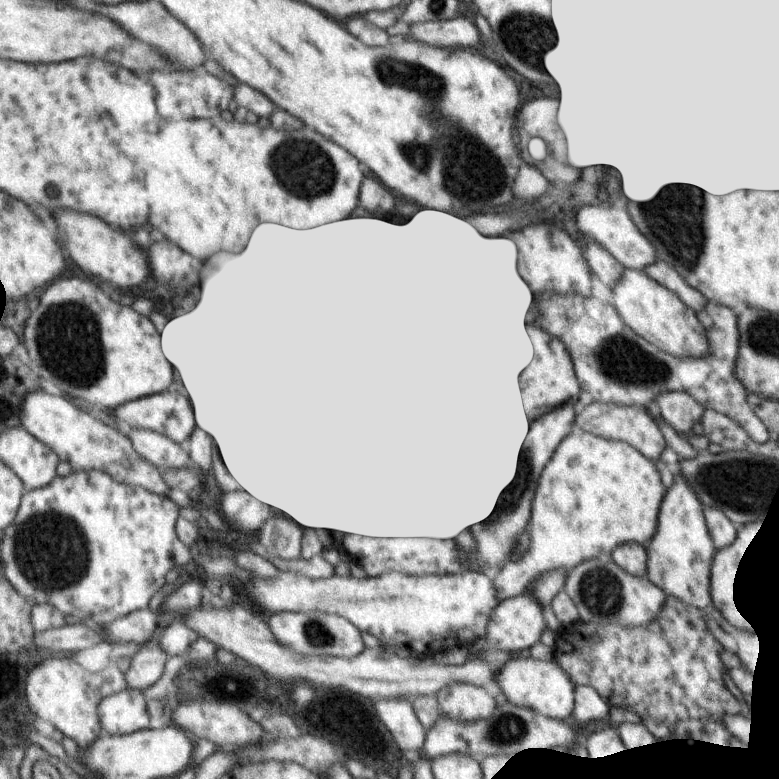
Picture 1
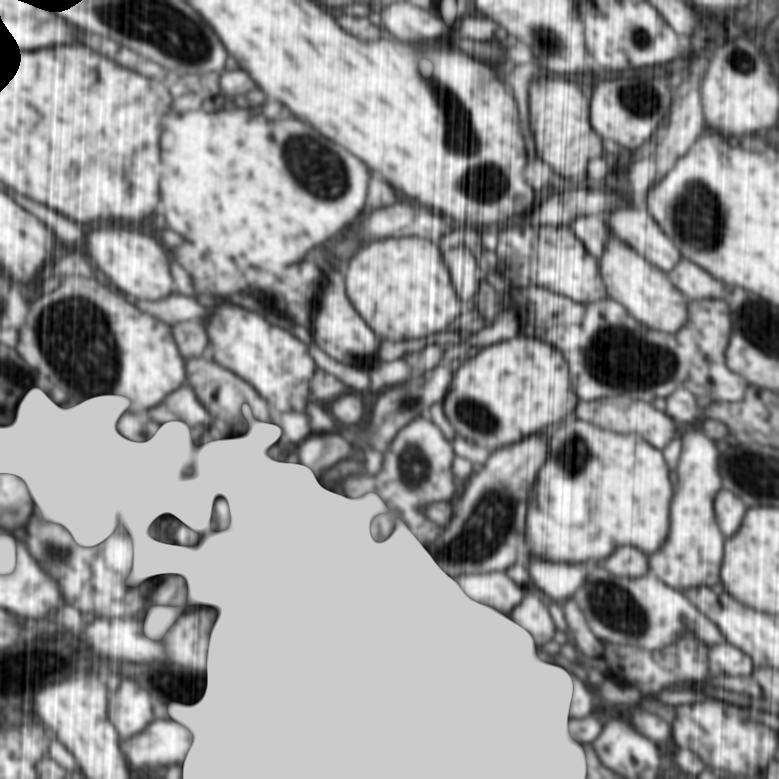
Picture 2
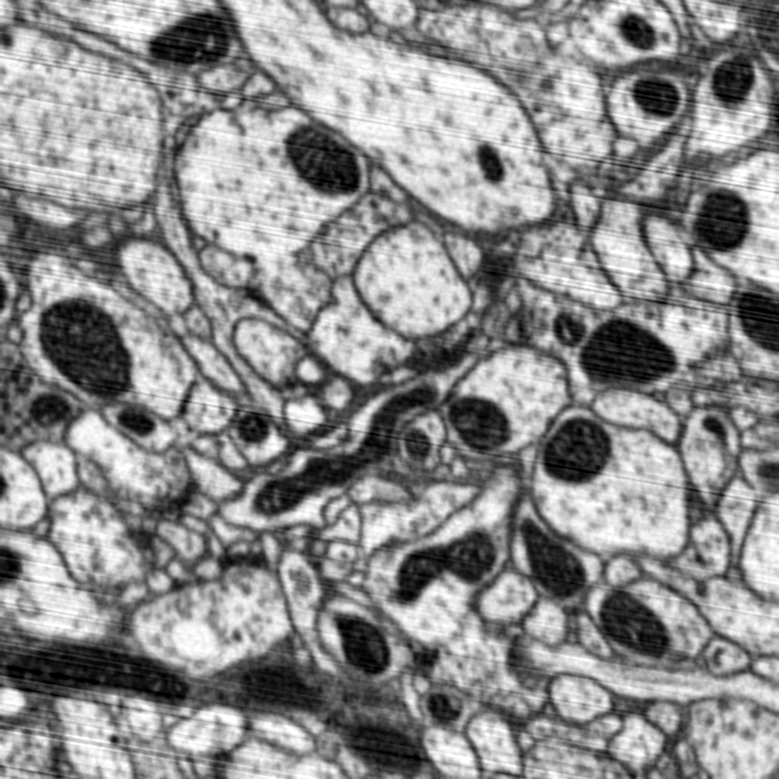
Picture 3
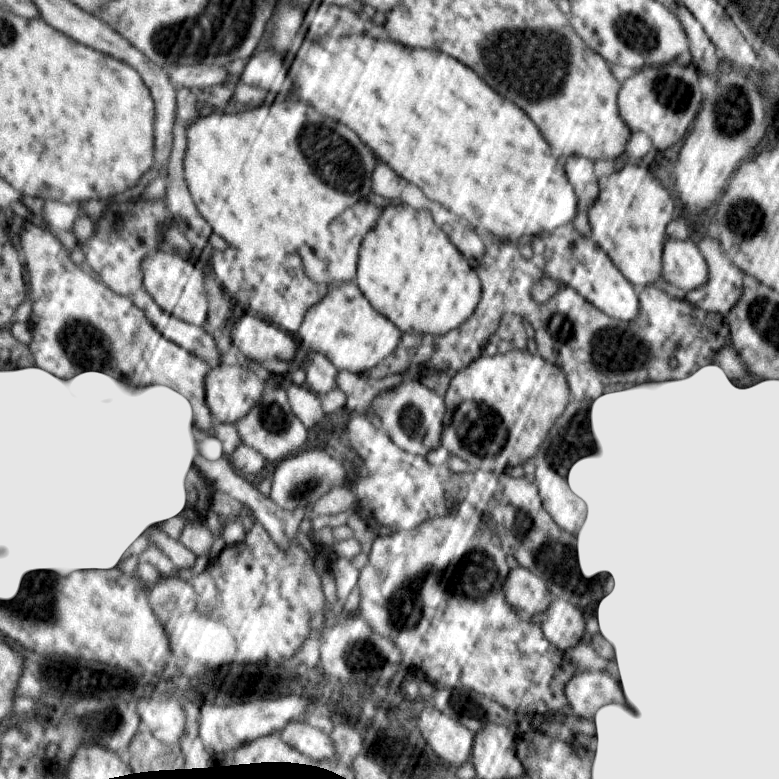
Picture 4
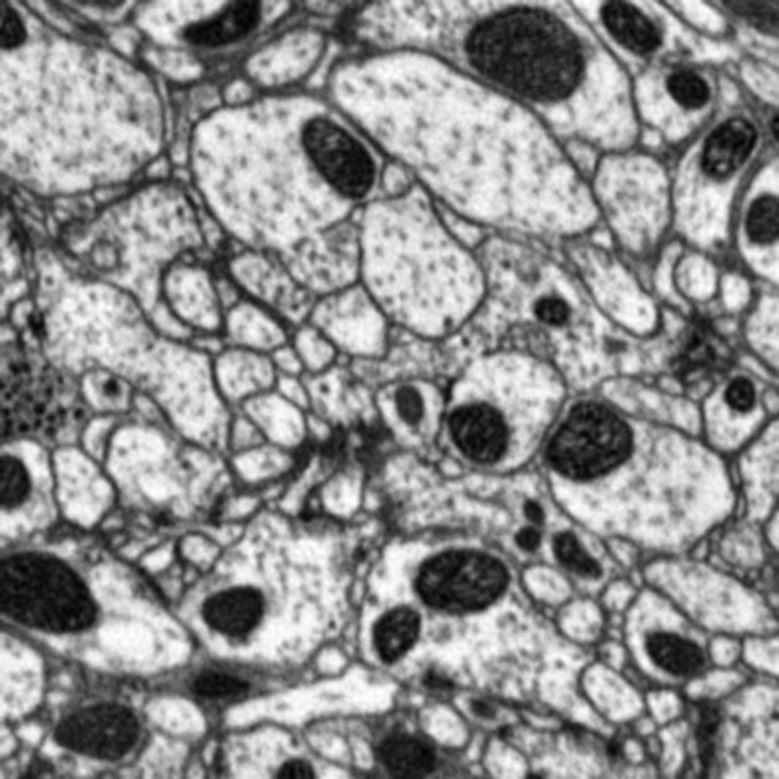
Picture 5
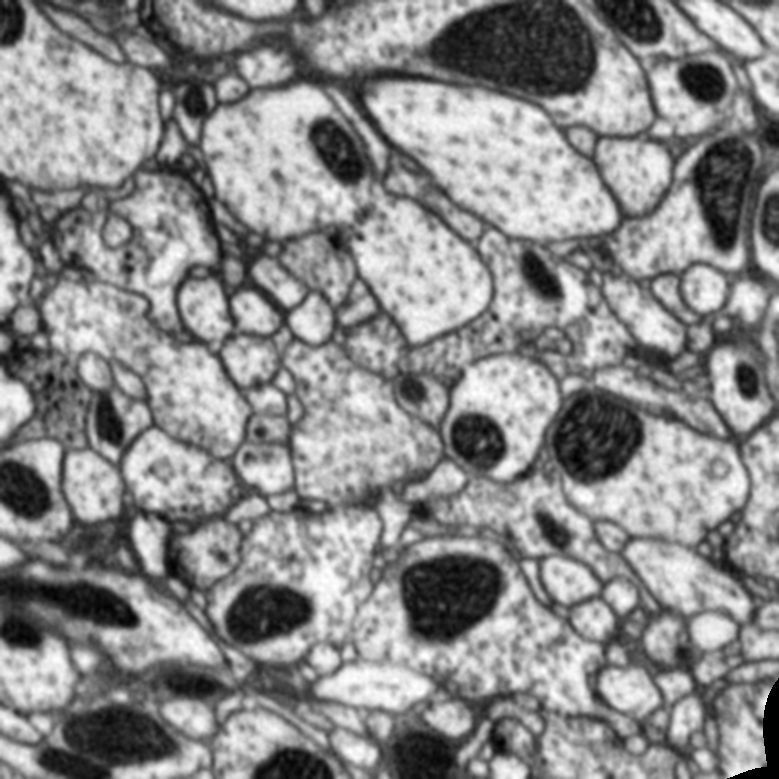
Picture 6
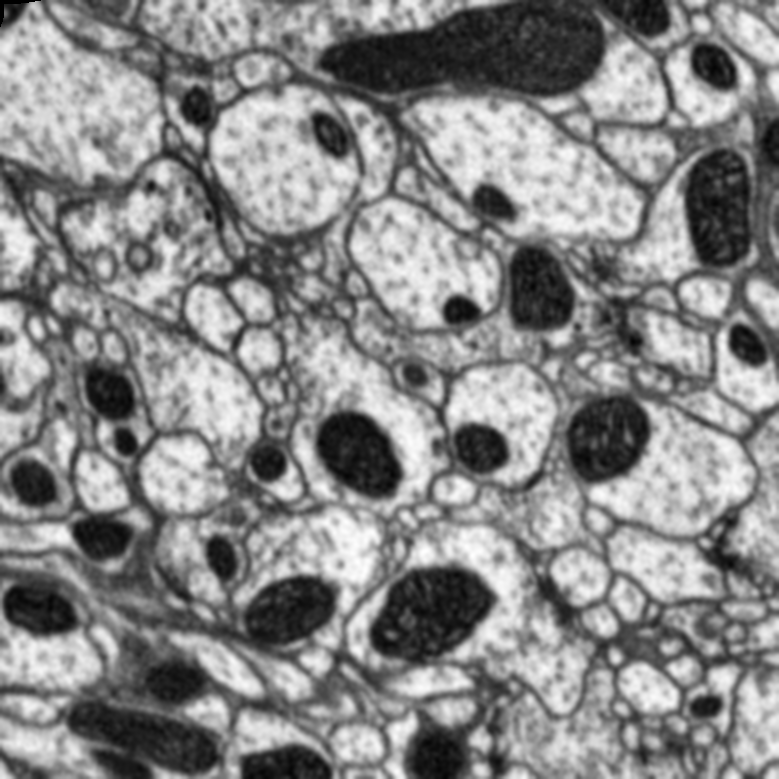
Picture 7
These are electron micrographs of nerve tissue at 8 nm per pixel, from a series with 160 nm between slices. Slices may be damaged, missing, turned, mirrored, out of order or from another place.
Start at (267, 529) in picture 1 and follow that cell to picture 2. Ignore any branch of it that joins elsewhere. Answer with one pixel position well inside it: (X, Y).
(320, 451)

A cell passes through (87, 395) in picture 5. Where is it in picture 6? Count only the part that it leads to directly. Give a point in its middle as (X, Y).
(96, 372)

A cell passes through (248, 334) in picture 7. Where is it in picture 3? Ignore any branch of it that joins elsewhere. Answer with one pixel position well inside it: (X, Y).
(207, 411)

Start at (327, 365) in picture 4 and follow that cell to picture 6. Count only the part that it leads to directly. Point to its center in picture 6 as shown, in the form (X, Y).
(313, 321)

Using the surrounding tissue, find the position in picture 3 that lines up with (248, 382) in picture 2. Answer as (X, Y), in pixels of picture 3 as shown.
(248, 382)

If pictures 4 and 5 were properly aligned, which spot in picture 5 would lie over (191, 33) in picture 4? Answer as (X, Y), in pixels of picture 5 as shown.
(191, 33)

